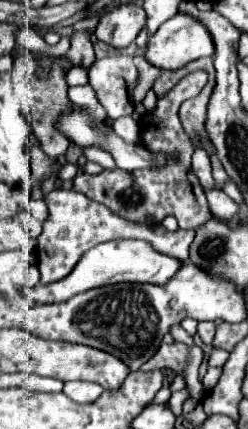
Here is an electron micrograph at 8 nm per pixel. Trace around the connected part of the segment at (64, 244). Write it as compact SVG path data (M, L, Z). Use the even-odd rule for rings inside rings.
M56 189L48 193L44 201L48 205L50 217L44 221L42 233L38 237L38 267L42 275L40 283L52 283L66 277L88 249L112 239L144 239L150 241L150 245L156 247L160 253L172 255L182 263L188 261L188 247L194 241L194 231L178 229L176 233L170 233L162 225L136 225L122 219L120 215L114 215L110 209L88 199L84 193L76 191Z

